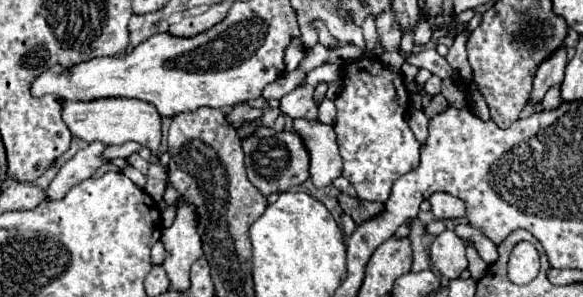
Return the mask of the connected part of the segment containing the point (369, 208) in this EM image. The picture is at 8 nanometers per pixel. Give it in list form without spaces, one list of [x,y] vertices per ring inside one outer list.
[[[345,193],[339,195],[339,205],[341,209],[353,217],[353,221],[357,225],[361,225],[363,221],[379,215],[383,211],[383,203],[369,203],[369,201],[361,201],[357,197],[349,197]]]

